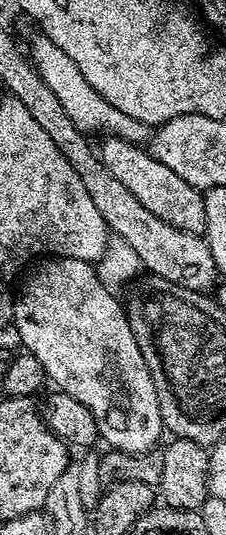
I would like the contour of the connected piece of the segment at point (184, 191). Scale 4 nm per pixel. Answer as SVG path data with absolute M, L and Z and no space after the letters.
M106 135L102 140L101 148L99 144L99 155L103 166L107 166L110 176L123 182L123 186L127 186L131 194L135 194L135 198L144 208L151 210L151 214L179 230L204 233L205 197L202 189L193 188L187 182L183 182L183 178L179 178L175 170L163 166L163 162L155 159L140 143L110 135Z

